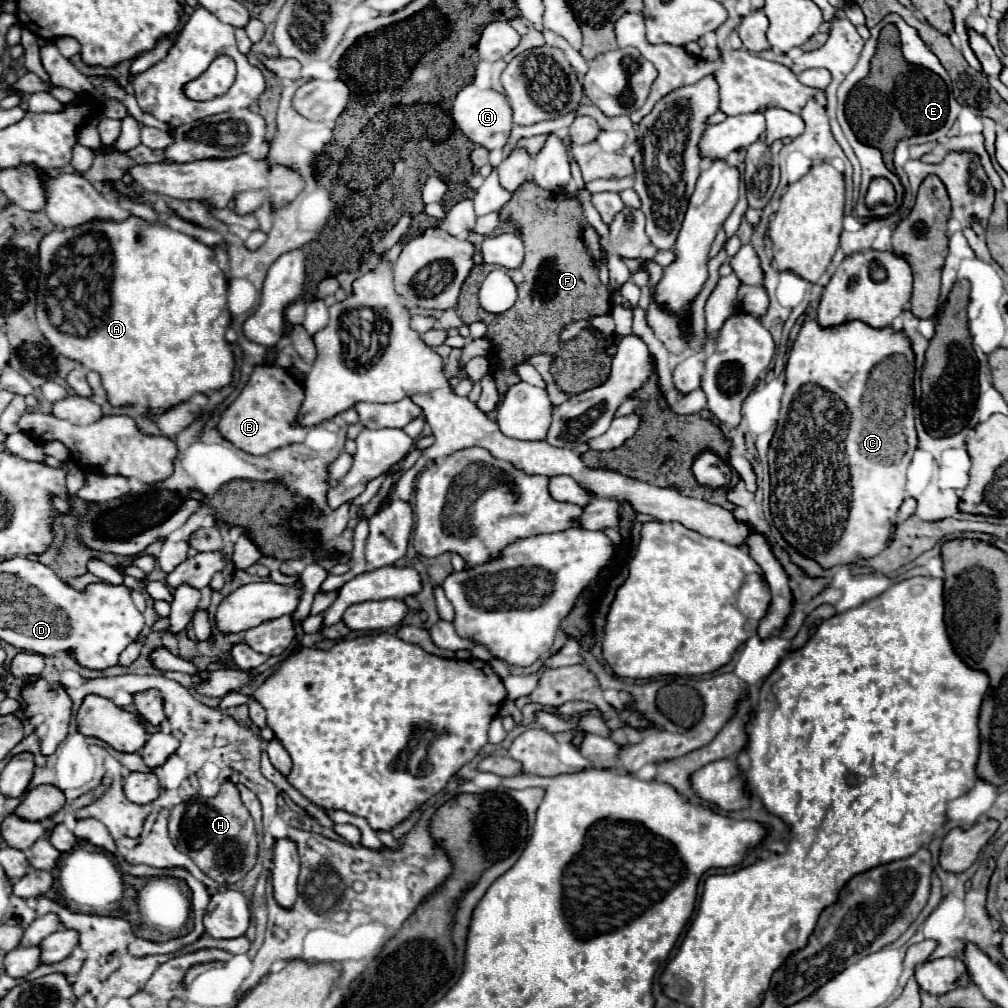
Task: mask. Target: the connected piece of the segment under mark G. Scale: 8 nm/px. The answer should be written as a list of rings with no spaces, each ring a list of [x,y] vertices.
[[[475,84],[465,86],[463,90],[459,90],[451,114],[453,114],[455,124],[463,130],[463,134],[477,146],[495,150],[495,148],[503,148],[509,140],[509,132],[513,128],[511,106],[509,106],[507,96],[503,96],[497,90],[481,90]]]

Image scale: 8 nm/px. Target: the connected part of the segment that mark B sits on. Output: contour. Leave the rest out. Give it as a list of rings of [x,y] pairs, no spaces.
[[[267,364],[255,366],[251,380],[245,384],[239,398],[223,412],[217,428],[223,438],[227,438],[237,448],[253,456],[263,456],[275,448],[293,442],[303,442],[309,432],[309,426],[297,426],[301,398],[303,398],[301,382],[291,378],[287,370]]]

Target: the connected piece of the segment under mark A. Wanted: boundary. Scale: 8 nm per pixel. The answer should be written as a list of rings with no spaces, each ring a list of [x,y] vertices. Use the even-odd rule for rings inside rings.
[[[131,216],[125,222],[87,222],[77,228],[69,230],[55,230],[47,234],[41,244],[39,244],[39,266],[41,266],[41,276],[39,276],[39,290],[37,290],[37,324],[43,332],[43,336],[49,340],[53,350],[59,354],[77,360],[89,370],[95,370],[101,374],[103,388],[107,392],[107,402],[111,406],[125,406],[125,404],[139,404],[145,406],[147,416],[149,410],[165,410],[165,406],[173,406],[173,402],[185,402],[185,398],[191,398],[199,392],[213,392],[223,386],[227,386],[233,378],[235,370],[235,356],[231,352],[229,342],[225,340],[225,332],[231,322],[231,314],[227,310],[227,300],[223,302],[223,270],[215,262],[215,252],[213,248],[201,244],[199,240],[183,234],[183,232],[173,232],[165,224],[151,224],[141,218]],[[137,234],[143,238],[137,240]]]

